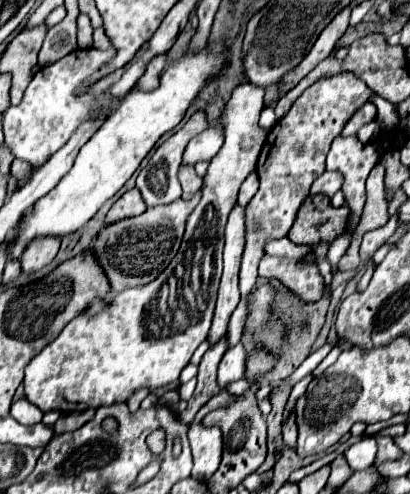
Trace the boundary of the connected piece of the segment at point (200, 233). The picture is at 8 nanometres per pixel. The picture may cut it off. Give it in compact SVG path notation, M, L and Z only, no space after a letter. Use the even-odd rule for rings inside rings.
M248 80L240 82L232 90L230 100L226 102L222 114L216 120L222 128L224 144L220 152L208 164L204 186L202 186L202 198L186 220L182 246L178 254L174 256L174 260L168 264L168 268L150 284L130 288L114 296L112 306L108 310L96 316L84 316L84 314L76 316L58 334L58 338L52 340L40 354L36 354L32 362L26 366L24 394L32 404L40 406L42 412L48 412L48 410L76 412L76 410L88 410L88 408L98 408L98 406L110 406L114 402L128 402L128 398L140 388L148 388L154 392L178 380L182 368L190 362L190 356L194 354L194 350L206 340L206 334L212 322L214 304L216 304L218 282L222 276L224 226L226 226L230 210L234 208L240 184L246 180L250 172L256 170L260 150L268 136L268 130L258 124L260 110L264 106L262 98L264 98L264 90L254 86ZM162 298L166 298L166 306L160 306Z

